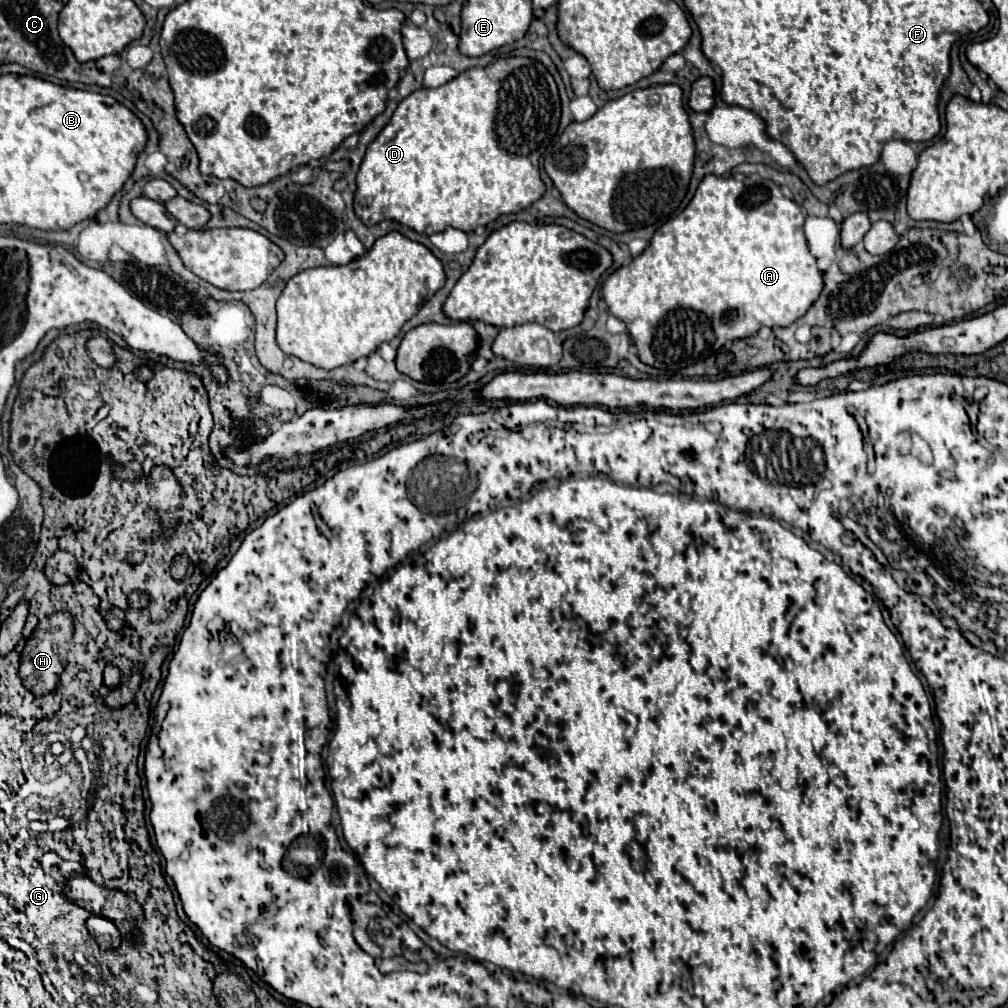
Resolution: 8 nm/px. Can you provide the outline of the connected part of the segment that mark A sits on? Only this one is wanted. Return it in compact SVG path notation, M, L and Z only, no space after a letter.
M712 174L704 176L704 180L700 182L694 198L690 200L690 204L672 220L668 220L666 224L662 224L654 236L648 242L648 248L638 254L636 258L632 258L628 264L624 264L622 268L618 268L616 272L612 272L604 284L602 284L602 300L608 306L608 312L612 316L618 316L624 324L626 330L638 350L638 358L640 362L652 366L652 368L660 368L660 370L670 370L670 372L678 372L686 366L692 366L696 362L706 360L708 356L716 354L726 340L738 340L738 338L746 338L756 334L762 326L788 326L792 324L796 318L804 316L806 310L812 306L812 302L818 298L818 294L822 292L822 272L816 268L816 258L808 252L806 246L806 238L804 238L804 214L800 212L798 204L794 204L792 200L788 200L782 192L780 186L774 184L772 180L762 180L758 176L746 176L736 180L736 176L730 178L716 178Z

